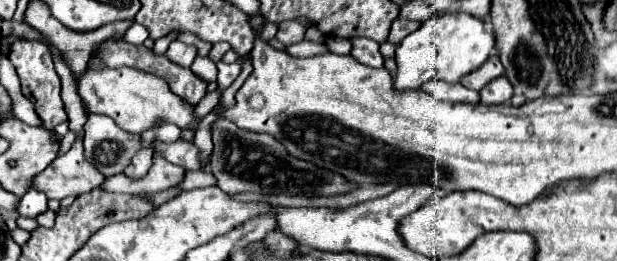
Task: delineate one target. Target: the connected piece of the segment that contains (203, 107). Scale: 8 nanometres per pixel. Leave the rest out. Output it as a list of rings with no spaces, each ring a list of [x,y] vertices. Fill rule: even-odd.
[[[214,90],[213,92],[207,93],[206,96],[195,106],[194,112],[197,116],[202,116],[203,118],[208,114],[216,104],[221,96],[219,90]]]

